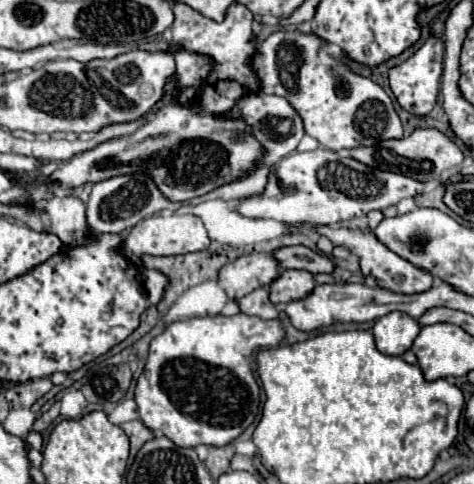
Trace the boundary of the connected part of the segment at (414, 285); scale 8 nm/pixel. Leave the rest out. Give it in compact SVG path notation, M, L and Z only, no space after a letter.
M321 227L319 235L325 235L331 239L333 245L341 245L345 249L349 249L351 253L357 253L361 259L361 271L365 277L373 279L377 287L389 289L393 293L405 293L405 295L413 295L413 293L423 293L431 287L433 277L413 265L409 265L409 261L397 257L393 251L389 251L385 245L381 245L381 241L377 241L377 237L373 233L365 235L361 233L361 229L329 229L329 227Z

